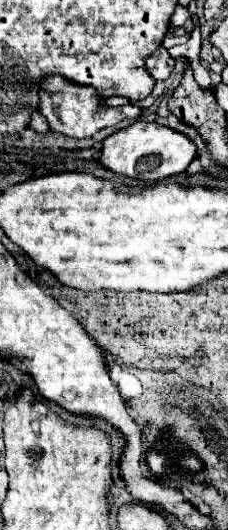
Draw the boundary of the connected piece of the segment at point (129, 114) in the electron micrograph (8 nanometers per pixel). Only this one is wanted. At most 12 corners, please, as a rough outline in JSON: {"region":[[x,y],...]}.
{"region":[[63,76],[39,82],[39,112],[49,128],[89,138],[137,104],[105,108],[95,88]]}

